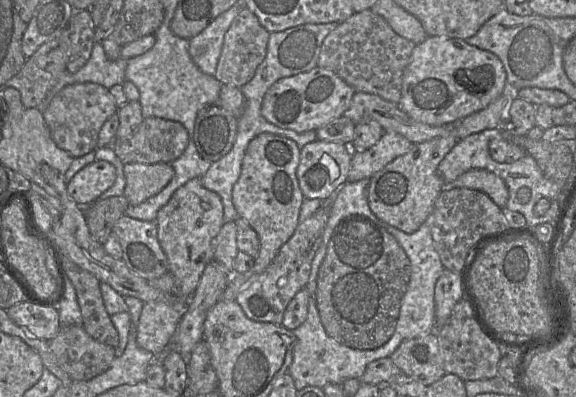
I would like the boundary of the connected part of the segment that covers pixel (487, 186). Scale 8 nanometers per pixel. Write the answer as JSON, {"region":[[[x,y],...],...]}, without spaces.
{"region":[[[471,169],[460,175],[451,184],[447,184],[447,187],[461,187],[481,191],[500,208],[505,207],[509,197],[509,191],[504,180],[484,169]]]}

